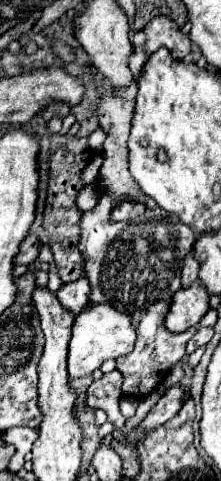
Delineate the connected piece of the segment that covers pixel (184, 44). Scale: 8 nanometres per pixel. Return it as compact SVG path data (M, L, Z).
M156 16L146 28L146 54L156 52L160 46L166 46L174 58L184 60L190 54L190 36L176 26L168 16Z

